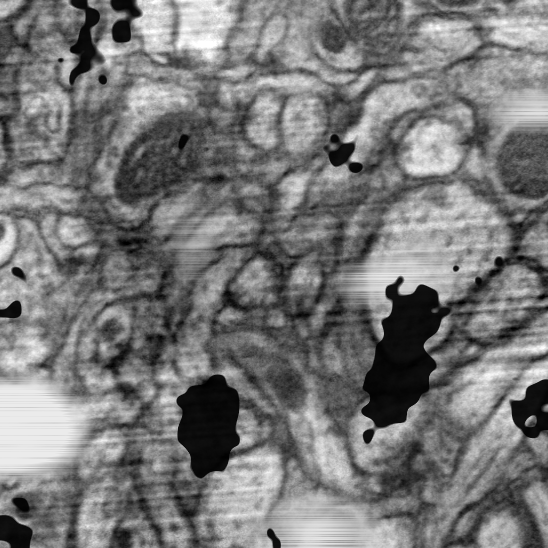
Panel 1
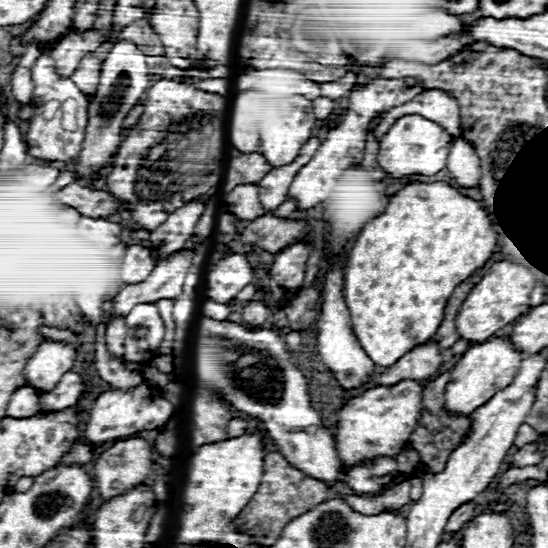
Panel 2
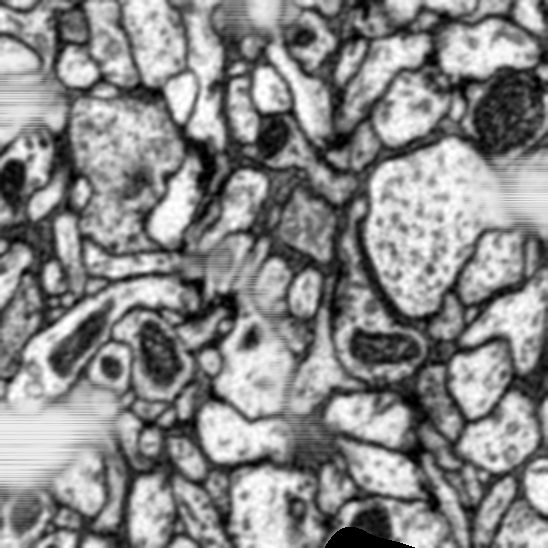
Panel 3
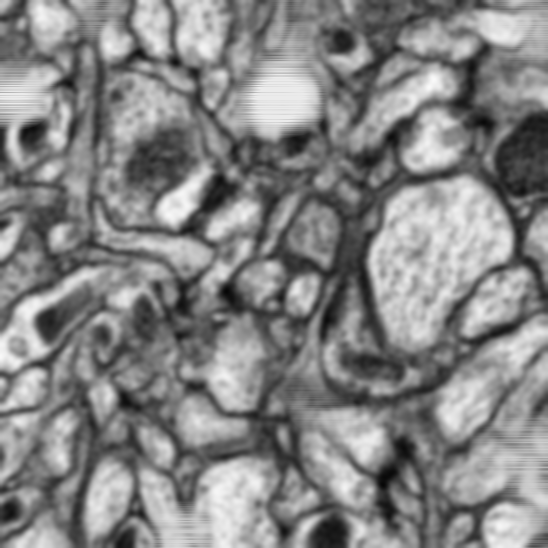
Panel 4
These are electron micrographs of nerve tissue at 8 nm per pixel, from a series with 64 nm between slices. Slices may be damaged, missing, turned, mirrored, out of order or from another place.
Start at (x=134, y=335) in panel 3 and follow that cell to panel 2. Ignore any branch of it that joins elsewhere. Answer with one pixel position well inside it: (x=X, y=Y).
(x=138, y=263)

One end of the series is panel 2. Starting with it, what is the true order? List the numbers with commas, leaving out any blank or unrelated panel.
2, 1, 4, 3

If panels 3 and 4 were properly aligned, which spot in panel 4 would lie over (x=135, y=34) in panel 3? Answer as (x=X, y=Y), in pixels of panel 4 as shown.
(x=179, y=14)

